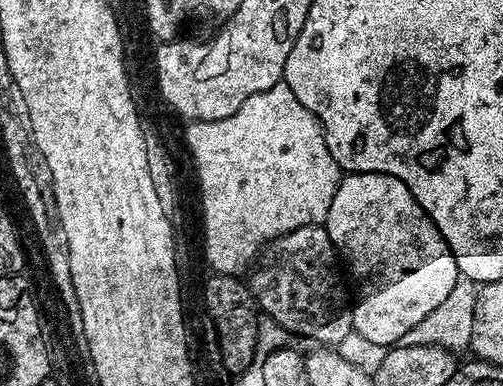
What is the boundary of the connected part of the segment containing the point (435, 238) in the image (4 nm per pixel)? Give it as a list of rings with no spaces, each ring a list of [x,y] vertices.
[[[348,173],[341,176],[338,191],[334,191],[334,203],[330,203],[326,228],[337,254],[342,258],[343,264],[346,266],[347,272],[350,277],[350,272],[352,272],[352,277],[356,280],[352,307],[352,327],[354,332],[368,345],[392,347],[403,342],[411,334],[412,329],[418,327],[418,323],[422,323],[422,319],[426,319],[426,315],[430,315],[430,311],[434,311],[434,307],[438,307],[438,303],[442,303],[442,299],[446,299],[446,295],[450,295],[454,283],[462,276],[459,267],[456,265],[454,255],[447,243],[442,239],[438,227],[428,218],[426,211],[422,211],[422,207],[416,202],[414,195],[410,195],[410,191],[406,187],[406,183],[402,183],[402,179],[394,179],[385,173]]]

